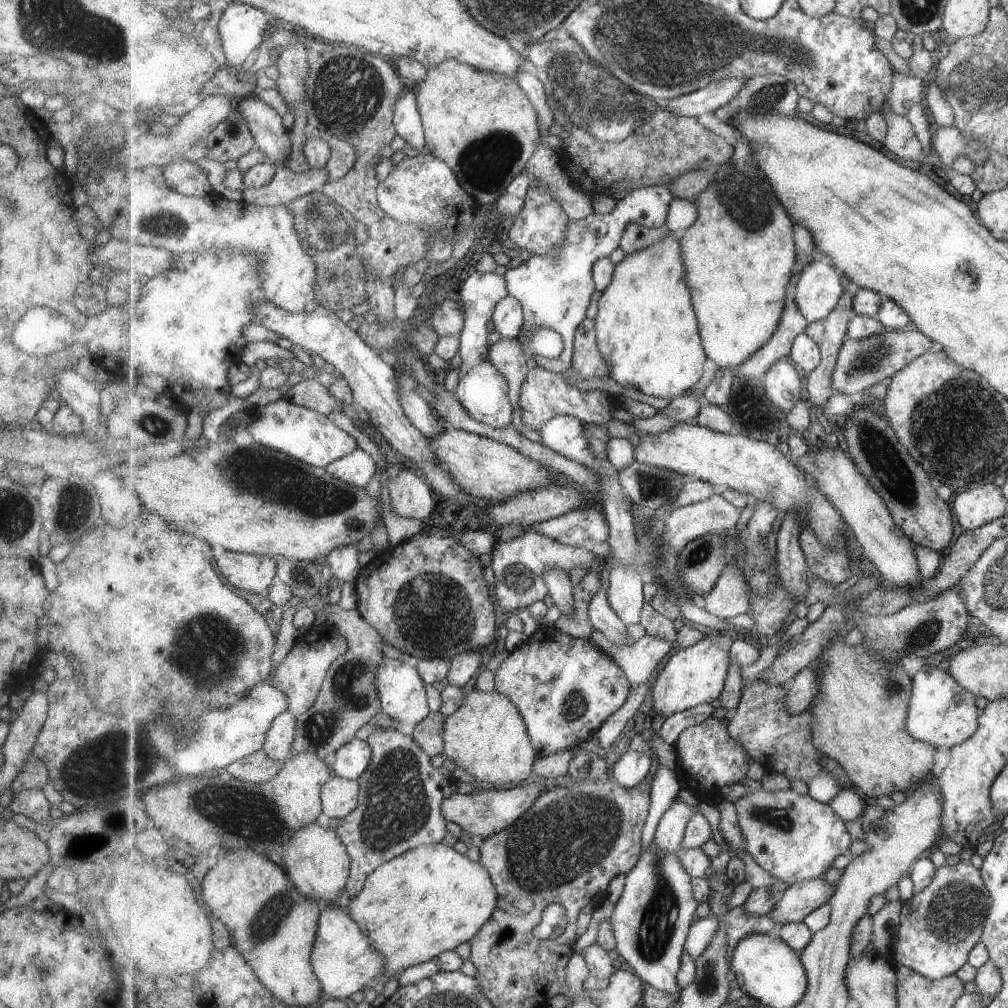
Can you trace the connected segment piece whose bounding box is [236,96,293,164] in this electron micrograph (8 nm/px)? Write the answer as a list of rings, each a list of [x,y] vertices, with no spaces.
[[[253,96],[236,104],[236,112],[248,122],[249,130],[257,146],[265,152],[272,163],[289,160],[291,144],[283,126],[283,118],[261,97]]]

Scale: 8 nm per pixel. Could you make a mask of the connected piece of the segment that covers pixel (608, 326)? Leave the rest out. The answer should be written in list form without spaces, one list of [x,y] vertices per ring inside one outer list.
[[[678,234],[669,235],[639,252],[625,254],[623,260],[616,264],[611,284],[597,301],[599,309],[595,318],[598,345],[611,369],[611,378],[646,395],[670,400],[683,395],[701,380],[708,357],[679,238]]]

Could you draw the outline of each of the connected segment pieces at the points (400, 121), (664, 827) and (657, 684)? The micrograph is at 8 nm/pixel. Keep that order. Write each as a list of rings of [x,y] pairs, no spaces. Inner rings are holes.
[[[405,89],[394,102],[394,123],[396,134],[419,154],[426,150],[426,132],[413,89]]]
[[[676,798],[670,809],[665,812],[658,824],[655,841],[662,851],[678,857],[686,852],[684,838],[689,821],[695,816],[697,806],[689,806],[687,802]]]
[[[719,634],[713,638],[705,638],[692,647],[681,648],[674,654],[653,682],[651,694],[654,712],[666,719],[705,702],[717,705],[726,689],[727,673],[732,663],[730,650],[733,641],[732,637]]]

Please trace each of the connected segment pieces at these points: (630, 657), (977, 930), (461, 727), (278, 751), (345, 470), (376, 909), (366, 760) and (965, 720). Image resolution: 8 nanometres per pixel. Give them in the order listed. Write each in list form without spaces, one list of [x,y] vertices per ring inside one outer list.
[[[595,630],[589,638],[602,651],[606,651],[625,671],[631,687],[649,684],[659,662],[671,652],[673,644],[669,639],[655,635],[645,635],[632,645],[617,645],[602,632]]]
[[[959,861],[954,865],[943,865],[936,870],[933,880],[916,895],[904,902],[899,938],[894,946],[894,960],[889,962],[893,968],[906,966],[925,978],[938,981],[956,975],[968,963],[970,952],[982,941],[987,915],[990,913],[992,896],[987,888],[982,870],[974,864]]]
[[[471,685],[465,694],[462,707],[455,714],[446,718],[439,710],[420,722],[415,727],[414,739],[427,754],[447,757],[471,776],[497,788],[531,779],[539,756],[518,706],[497,690],[485,692]]]
[[[290,710],[280,714],[264,741],[266,755],[279,762],[287,762],[293,756],[296,717]]]
[[[361,448],[338,458],[327,465],[326,469],[331,476],[364,491],[369,486],[371,478],[375,476],[375,472],[377,472],[377,466],[375,466],[373,458]]]
[[[435,843],[429,846],[414,847],[406,853],[400,854],[398,857],[392,858],[389,862],[379,866],[370,874],[366,880],[363,890],[353,899],[349,900],[347,911],[355,922],[359,923],[361,930],[370,938],[372,946],[382,955],[386,961],[386,972],[392,975],[391,978],[397,978],[402,972],[405,972],[411,967],[426,963],[433,960],[436,956],[442,955],[444,952],[453,951],[459,944],[463,942],[471,942],[472,938],[479,932],[479,929],[494,915],[495,909],[499,903],[498,890],[495,888],[494,879],[491,873],[481,866],[478,861],[473,862],[462,855],[457,849],[453,847],[444,846],[441,843]]]
[[[354,738],[344,744],[332,757],[330,765],[333,773],[355,780],[363,774],[372,759],[372,748],[367,741]]]
[[[935,661],[924,664],[912,679],[913,690],[908,710],[907,726],[909,732],[920,741],[941,748],[946,746],[950,750],[957,745],[963,744],[969,740],[979,730],[979,717],[981,711],[977,708],[977,700],[974,694],[971,694],[946,667],[935,667]]]

